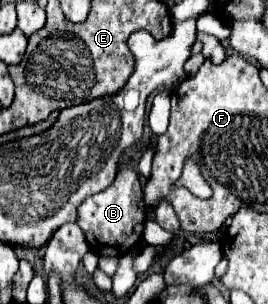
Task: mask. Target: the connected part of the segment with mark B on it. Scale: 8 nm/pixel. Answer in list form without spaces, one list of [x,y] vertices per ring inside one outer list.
[[[121,168],[109,188],[91,198],[85,198],[83,206],[79,208],[77,224],[85,232],[91,250],[101,256],[121,256],[125,250],[139,244],[145,226],[145,200],[139,174],[135,170]]]

